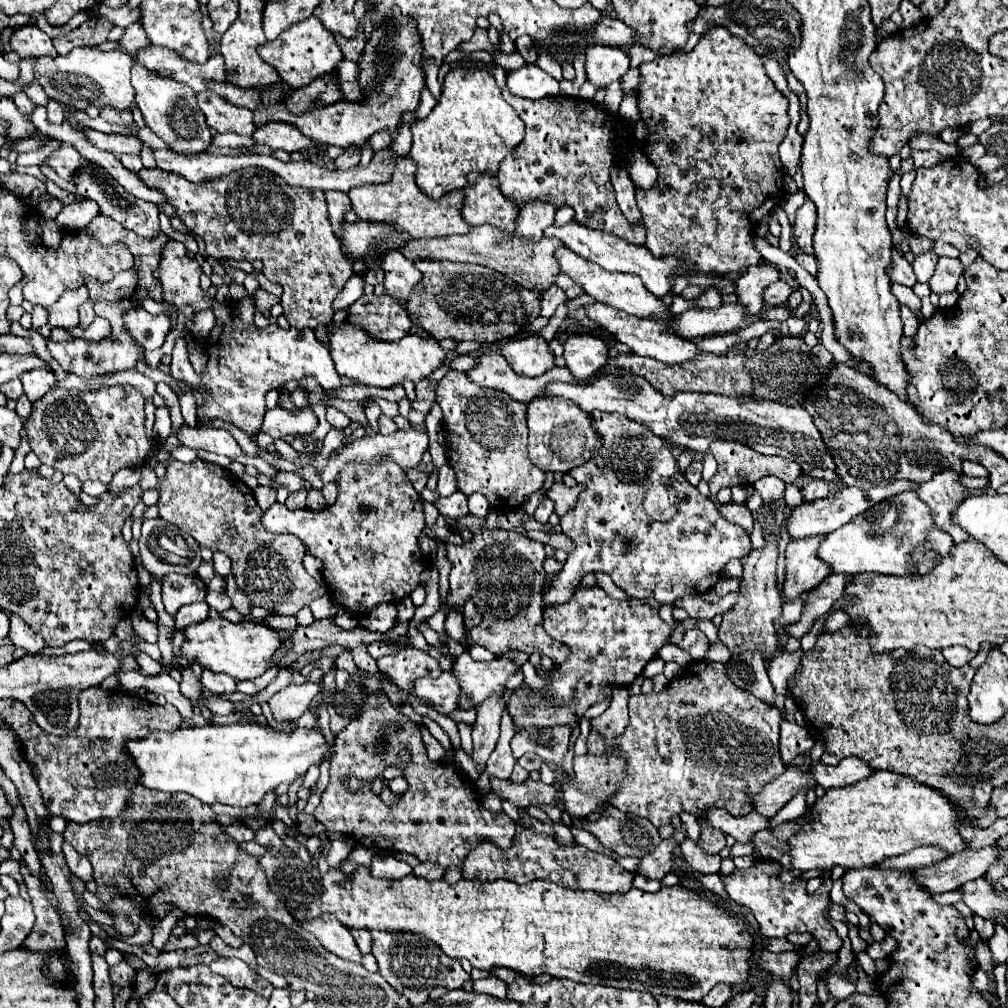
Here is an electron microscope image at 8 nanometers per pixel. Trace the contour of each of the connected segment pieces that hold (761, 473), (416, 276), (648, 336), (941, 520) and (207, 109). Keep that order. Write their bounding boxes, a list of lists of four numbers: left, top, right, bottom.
[[709,441,801,495],[381,249,421,301],[585,303,701,363],[919,471,967,543],[199,93,255,135]]

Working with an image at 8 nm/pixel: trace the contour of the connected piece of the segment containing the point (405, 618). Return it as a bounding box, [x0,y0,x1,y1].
[397,596,415,622]

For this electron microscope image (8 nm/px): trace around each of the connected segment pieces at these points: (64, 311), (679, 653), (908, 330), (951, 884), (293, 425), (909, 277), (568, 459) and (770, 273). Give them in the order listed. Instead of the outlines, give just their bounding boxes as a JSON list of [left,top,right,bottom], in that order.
[[47,285,89,329],[657,644,694,667],[901,307,919,337],[915,845,999,893],[259,407,319,439],[889,249,917,287],[527,397,601,473],[737,261,779,313]]

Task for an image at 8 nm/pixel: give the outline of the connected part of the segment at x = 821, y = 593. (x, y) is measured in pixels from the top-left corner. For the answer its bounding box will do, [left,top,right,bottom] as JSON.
[785,575,849,639]

